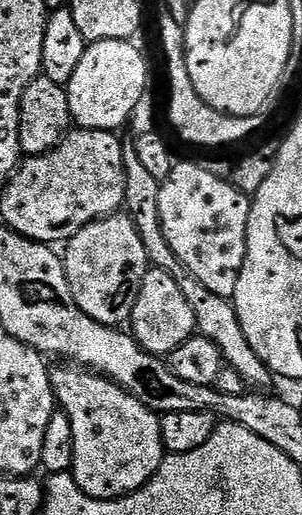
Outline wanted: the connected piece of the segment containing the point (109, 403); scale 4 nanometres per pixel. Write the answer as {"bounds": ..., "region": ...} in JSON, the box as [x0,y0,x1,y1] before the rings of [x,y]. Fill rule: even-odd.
{"bounds":[51,364,166,498],"region":[[[60,364],[51,371],[52,390],[59,409],[70,416],[74,428],[72,479],[91,498],[123,498],[155,476],[166,457],[161,415],[102,374],[75,364]]]}

